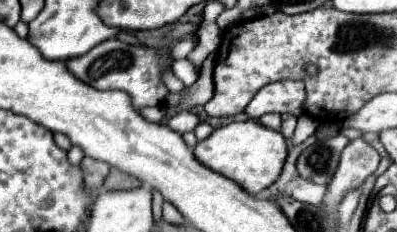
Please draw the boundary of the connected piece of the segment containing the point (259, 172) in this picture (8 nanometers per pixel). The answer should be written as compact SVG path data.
M249 119L215 129L205 141L197 143L193 153L203 165L209 165L213 171L219 171L221 175L227 175L235 183L243 185L247 193L257 195L273 185L281 175L287 157L287 141L279 131L273 131L259 121Z

